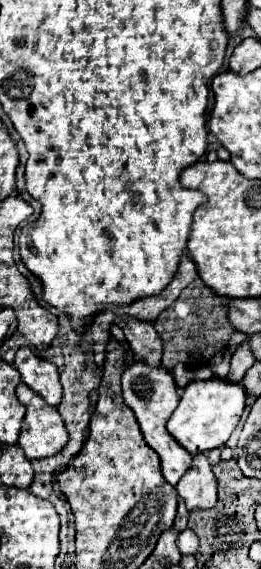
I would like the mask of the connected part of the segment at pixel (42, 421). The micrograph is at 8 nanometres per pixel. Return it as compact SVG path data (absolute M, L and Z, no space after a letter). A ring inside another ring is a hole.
M24 382L16 388L18 400L26 406L26 416L22 422L22 432L18 446L24 450L28 460L48 458L60 452L68 442L68 432L58 410L36 396Z

